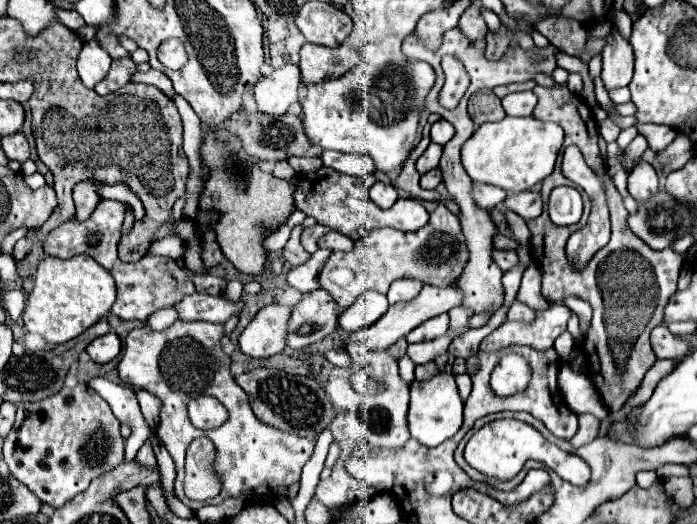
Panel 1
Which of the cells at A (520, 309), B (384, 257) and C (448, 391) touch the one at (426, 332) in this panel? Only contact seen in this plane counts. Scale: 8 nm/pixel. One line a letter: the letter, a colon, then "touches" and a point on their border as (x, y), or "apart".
A: apart
B: apart
C: apart

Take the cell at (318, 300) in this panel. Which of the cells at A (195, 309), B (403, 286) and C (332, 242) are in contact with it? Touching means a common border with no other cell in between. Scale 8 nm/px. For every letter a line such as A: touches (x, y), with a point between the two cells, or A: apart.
A: apart
B: apart
C: apart

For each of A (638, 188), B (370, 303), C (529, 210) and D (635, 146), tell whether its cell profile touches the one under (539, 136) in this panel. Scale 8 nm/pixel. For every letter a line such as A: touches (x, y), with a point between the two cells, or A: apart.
A: apart
B: apart
C: touches (513, 193)
D: apart

